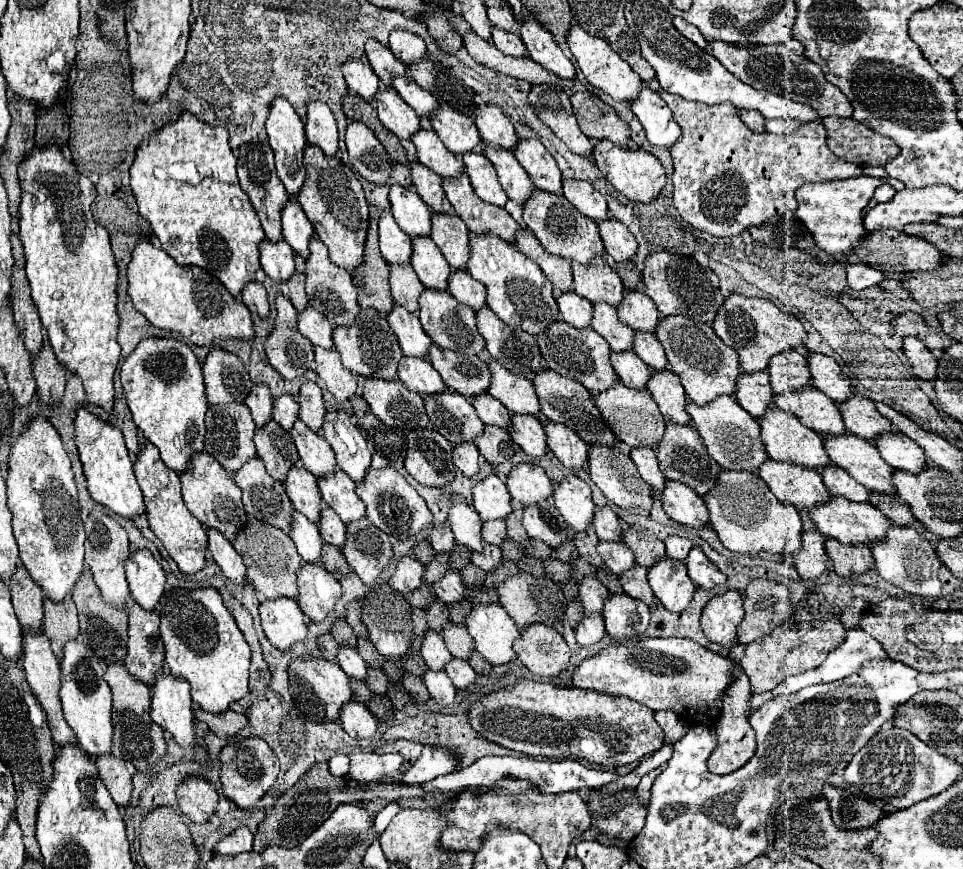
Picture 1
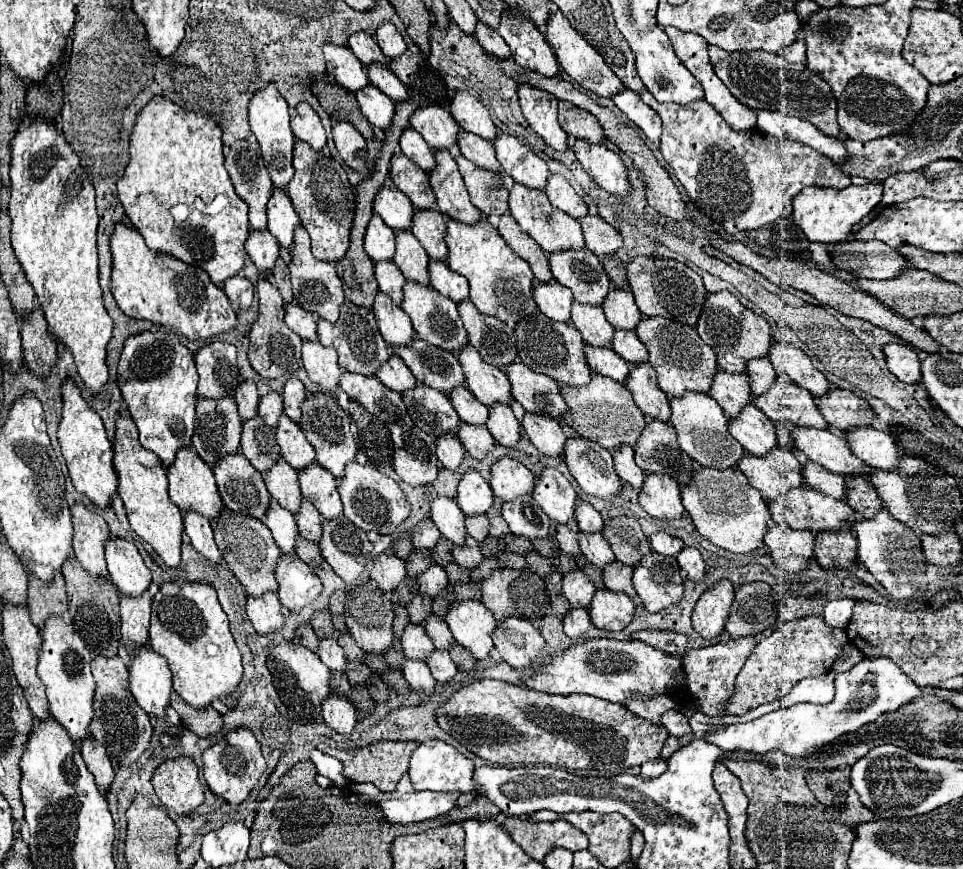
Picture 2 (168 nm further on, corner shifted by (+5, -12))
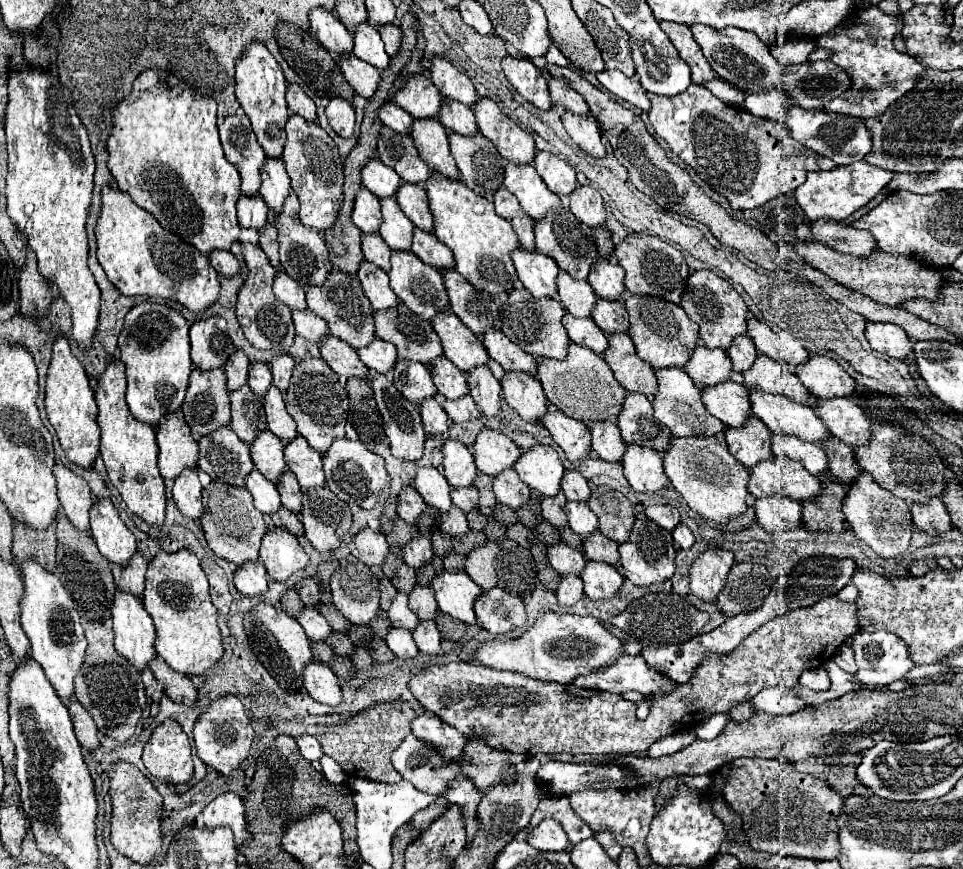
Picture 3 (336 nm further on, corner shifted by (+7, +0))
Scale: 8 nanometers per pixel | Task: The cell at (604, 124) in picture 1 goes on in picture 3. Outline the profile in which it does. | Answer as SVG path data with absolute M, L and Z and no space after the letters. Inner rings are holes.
M549 80L549 92L551 92L551 100L555 106L561 106L567 112L573 112L577 116L587 116L589 108L587 102L583 100L581 94L577 94L573 88L569 88L563 80Z

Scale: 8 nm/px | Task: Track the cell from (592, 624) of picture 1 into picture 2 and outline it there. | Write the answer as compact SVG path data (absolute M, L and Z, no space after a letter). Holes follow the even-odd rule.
M579 606L579 608L571 608L565 616L563 616L563 628L565 628L565 634L573 640L579 640L587 628L591 626L591 620L589 620L589 610Z

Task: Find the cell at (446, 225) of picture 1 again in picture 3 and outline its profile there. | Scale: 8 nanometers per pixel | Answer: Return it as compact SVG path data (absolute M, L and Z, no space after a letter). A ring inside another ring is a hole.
M401 184L395 200L399 202L401 210L405 212L405 216L421 230L425 232L433 232L435 224L433 224L433 214L429 208L429 198L425 196L425 188L417 186L417 184Z

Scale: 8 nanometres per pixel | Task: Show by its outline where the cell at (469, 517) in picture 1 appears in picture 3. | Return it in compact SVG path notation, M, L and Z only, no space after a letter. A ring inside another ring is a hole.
M419 468L417 478L415 478L415 490L423 496L423 500L441 510L441 512L449 512L449 508L453 506L451 502L451 486L445 480L445 476L437 470L437 468Z

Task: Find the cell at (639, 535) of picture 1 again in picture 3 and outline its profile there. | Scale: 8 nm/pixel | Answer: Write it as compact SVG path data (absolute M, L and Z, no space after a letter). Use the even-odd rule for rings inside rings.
M599 486L599 492L591 494L587 502L589 508L599 516L599 530L617 544L623 544L629 538L629 532L635 524L635 512L631 502L617 490Z

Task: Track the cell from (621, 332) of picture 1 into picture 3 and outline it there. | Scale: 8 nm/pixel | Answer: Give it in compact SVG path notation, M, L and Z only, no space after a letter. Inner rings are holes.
M563 270L557 278L557 288L561 296L561 304L565 310L577 318L591 318L593 304L597 304L597 294L593 292L591 284L585 280L573 280Z

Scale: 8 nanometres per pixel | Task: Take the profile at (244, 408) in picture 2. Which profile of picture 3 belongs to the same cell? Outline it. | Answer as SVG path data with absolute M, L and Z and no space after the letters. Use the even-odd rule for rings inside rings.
M239 350L235 352L229 362L225 364L225 374L227 374L227 388L233 392L235 388L241 388L243 384L247 384L249 378L249 360L247 356Z

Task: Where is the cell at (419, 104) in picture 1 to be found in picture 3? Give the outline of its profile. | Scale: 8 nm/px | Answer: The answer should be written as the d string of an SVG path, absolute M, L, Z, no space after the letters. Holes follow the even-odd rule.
M371 24L357 26L357 30L353 34L353 42L355 42L353 54L357 58L375 66L377 70L385 70L389 66L389 56L381 44L381 36L375 26L371 26Z

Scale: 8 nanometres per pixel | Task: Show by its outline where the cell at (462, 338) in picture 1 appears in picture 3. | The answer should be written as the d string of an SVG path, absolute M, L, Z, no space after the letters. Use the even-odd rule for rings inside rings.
M393 252L391 254L389 278L391 278L391 288L397 294L397 298L409 310L413 310L417 316L425 318L427 322L437 318L437 312L449 310L449 296L445 292L441 272L437 272L435 268L429 268L427 264L423 264L413 252Z

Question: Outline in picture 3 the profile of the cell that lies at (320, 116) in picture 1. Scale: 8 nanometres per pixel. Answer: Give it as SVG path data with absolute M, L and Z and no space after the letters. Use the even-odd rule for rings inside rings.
M289 84L287 86L287 106L293 114L303 116L309 122L317 120L317 108L315 102L301 90L301 86L297 84Z

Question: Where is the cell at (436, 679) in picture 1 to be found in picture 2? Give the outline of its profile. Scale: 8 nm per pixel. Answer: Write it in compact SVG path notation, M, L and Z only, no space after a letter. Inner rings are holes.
M405 658L403 662L403 668L401 668L405 680L411 684L413 690L417 690L419 694L433 694L435 690L435 678L431 676L427 664L423 660L411 660L411 658Z

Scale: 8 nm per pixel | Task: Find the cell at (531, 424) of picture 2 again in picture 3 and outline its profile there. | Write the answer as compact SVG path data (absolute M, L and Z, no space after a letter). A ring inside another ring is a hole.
M507 372L501 380L503 398L527 422L539 422L547 412L547 396L541 382L523 372Z

